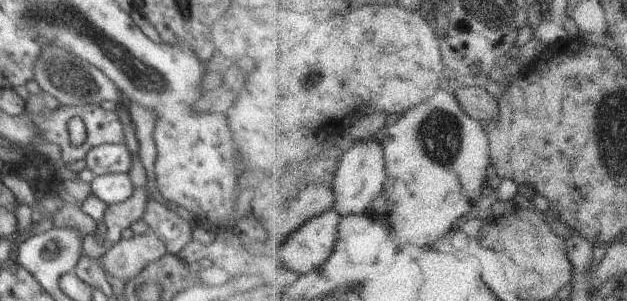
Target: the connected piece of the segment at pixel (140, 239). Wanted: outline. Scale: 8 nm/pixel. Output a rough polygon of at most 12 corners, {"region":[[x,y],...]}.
{"region":[[148,232],[111,241],[99,259],[126,283],[166,254]]}

